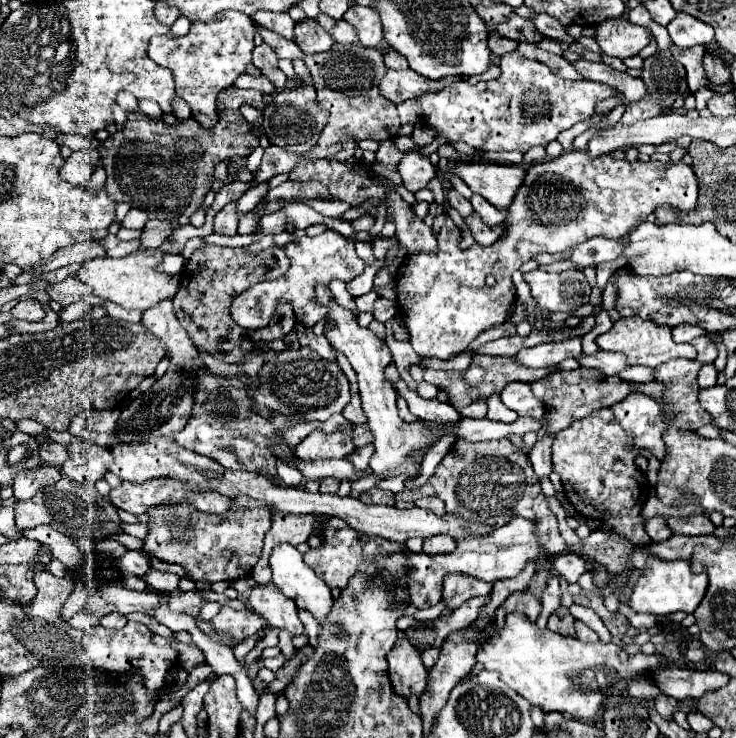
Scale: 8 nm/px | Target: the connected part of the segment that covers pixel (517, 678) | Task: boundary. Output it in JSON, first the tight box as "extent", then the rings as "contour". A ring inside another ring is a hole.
{"extent":[477,613,665,719],"contour":[[[509,613],[505,627],[499,635],[493,635],[493,639],[483,645],[477,651],[477,661],[483,663],[487,671],[497,671],[511,689],[515,689],[519,695],[523,695],[531,705],[541,707],[545,713],[557,711],[567,713],[573,719],[595,719],[601,711],[603,701],[609,695],[629,695],[643,701],[655,701],[661,695],[661,689],[651,683],[651,677],[647,677],[647,671],[665,667],[665,661],[659,655],[645,655],[635,653],[629,655],[615,643],[583,643],[579,639],[563,637],[559,633],[553,633],[549,629],[539,629],[535,623],[527,621],[521,613]]]}

